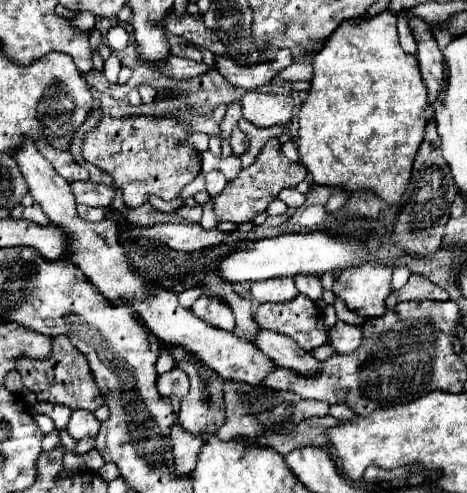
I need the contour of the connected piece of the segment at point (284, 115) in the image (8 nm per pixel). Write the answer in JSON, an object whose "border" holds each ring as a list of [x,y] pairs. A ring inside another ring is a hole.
{"border":[[[247,91],[241,97],[241,105],[243,117],[257,127],[271,127],[271,125],[289,127],[293,111],[293,97],[289,95]]]}

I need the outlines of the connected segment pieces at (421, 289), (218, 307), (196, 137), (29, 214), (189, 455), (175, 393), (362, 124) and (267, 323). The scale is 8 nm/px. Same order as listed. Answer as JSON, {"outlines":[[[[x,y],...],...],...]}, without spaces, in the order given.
{"outlines":[[[[411,275],[409,281],[401,289],[391,291],[391,295],[385,299],[385,305],[391,309],[401,301],[425,301],[425,299],[429,299],[429,301],[447,301],[447,291],[433,285],[423,275]]],[[[199,297],[193,303],[191,311],[199,319],[203,319],[205,323],[209,323],[211,327],[225,329],[225,331],[233,331],[235,329],[235,319],[233,319],[231,309],[225,303],[219,303],[217,299],[203,299],[203,297]]],[[[193,133],[191,137],[187,137],[187,140],[183,144],[201,153],[208,149],[208,143],[208,135],[203,135],[203,133]]],[[[25,195],[21,205],[25,207],[25,209],[23,209],[23,219],[33,221],[33,223],[39,223],[39,225],[47,225],[47,217],[43,215],[43,209],[39,207],[39,203],[35,203],[35,201],[31,199],[31,195]]],[[[179,423],[171,427],[171,445],[173,445],[173,465],[175,465],[175,475],[189,475],[195,469],[197,463],[197,453],[201,449],[199,437],[191,435],[189,431],[183,431]]],[[[175,367],[169,373],[159,375],[159,379],[157,379],[157,391],[163,397],[183,399],[187,395],[187,391],[189,391],[189,377],[187,377],[187,373],[183,369]]],[[[383,11],[359,25],[341,22],[327,39],[325,49],[315,55],[311,91],[299,111],[297,133],[299,161],[311,173],[313,183],[343,187],[349,193],[373,191],[387,205],[399,203],[405,193],[411,181],[413,159],[427,125],[427,89],[419,73],[417,57],[401,49],[395,23],[397,15],[391,11]]],[[[297,295],[287,303],[259,305],[255,321],[261,329],[269,329],[295,339],[307,351],[317,349],[327,341],[321,311],[305,295]]]]}

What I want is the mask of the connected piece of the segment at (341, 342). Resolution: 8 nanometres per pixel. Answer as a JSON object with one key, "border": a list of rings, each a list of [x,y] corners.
{"border":[[[339,321],[331,331],[331,341],[329,343],[335,347],[337,353],[351,353],[359,347],[361,339],[363,339],[361,327],[347,325],[347,323]]]}

